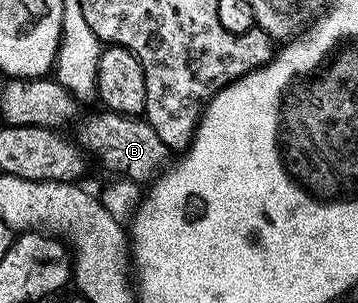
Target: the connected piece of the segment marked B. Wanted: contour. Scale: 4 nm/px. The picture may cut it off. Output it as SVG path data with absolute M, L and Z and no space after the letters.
M108 110L82 115L76 121L75 143L82 152L102 160L118 177L125 177L145 186L170 163L171 149L141 116L124 116Z

